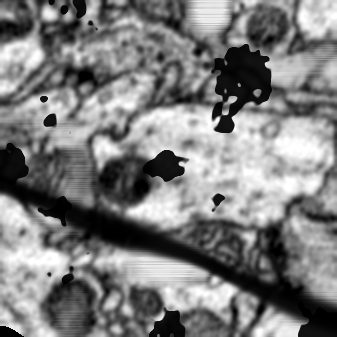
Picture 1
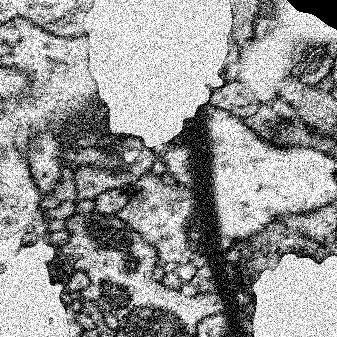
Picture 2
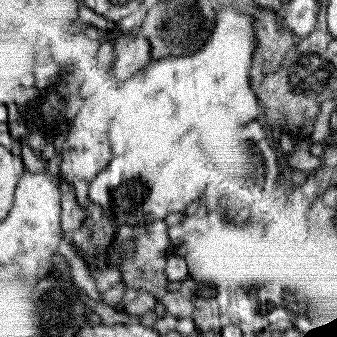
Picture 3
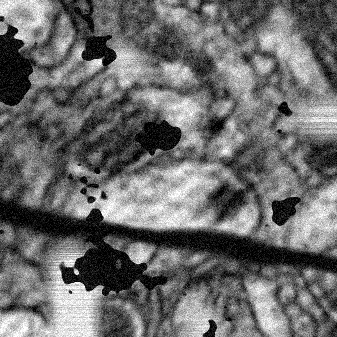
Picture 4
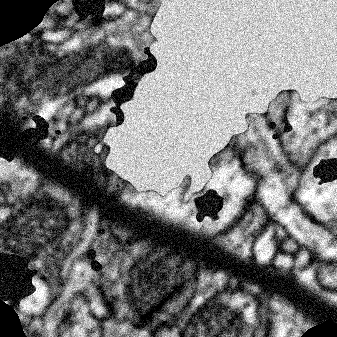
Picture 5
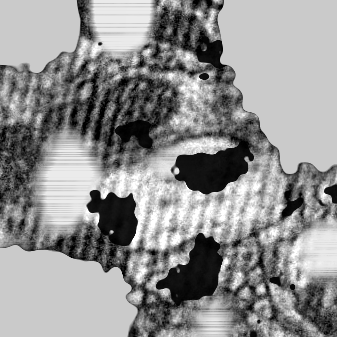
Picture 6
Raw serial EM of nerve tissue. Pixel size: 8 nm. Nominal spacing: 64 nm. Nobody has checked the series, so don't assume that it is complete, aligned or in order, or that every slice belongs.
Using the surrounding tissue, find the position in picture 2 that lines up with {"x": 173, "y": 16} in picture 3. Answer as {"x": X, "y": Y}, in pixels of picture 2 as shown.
{"x": 284, "y": 116}

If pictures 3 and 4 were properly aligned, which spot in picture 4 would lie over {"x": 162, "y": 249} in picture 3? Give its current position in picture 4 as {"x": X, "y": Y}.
{"x": 221, "y": 135}

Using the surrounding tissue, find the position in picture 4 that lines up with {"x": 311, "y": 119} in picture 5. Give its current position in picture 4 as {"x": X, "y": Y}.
{"x": 336, "y": 211}

